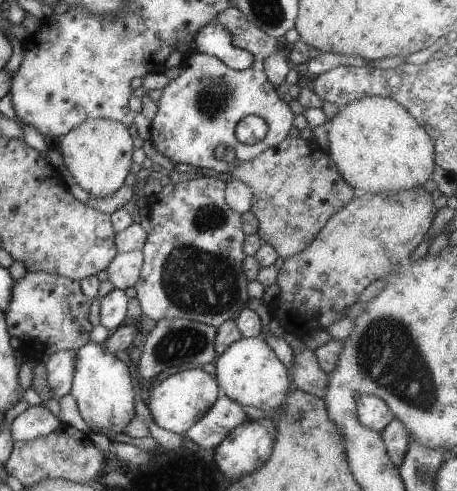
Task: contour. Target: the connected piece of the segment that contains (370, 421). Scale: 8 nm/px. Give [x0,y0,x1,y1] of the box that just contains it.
[357,394,394,432]

